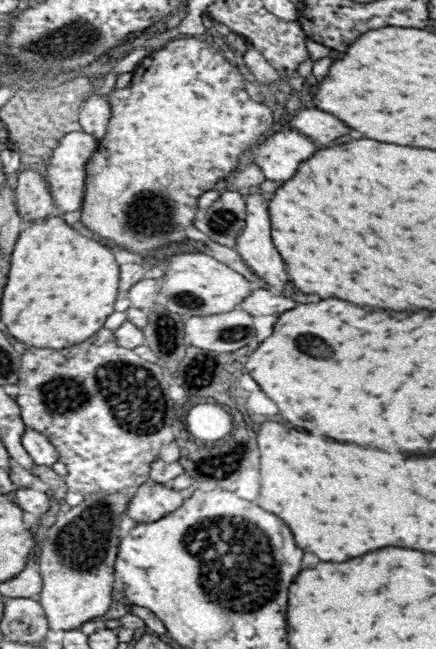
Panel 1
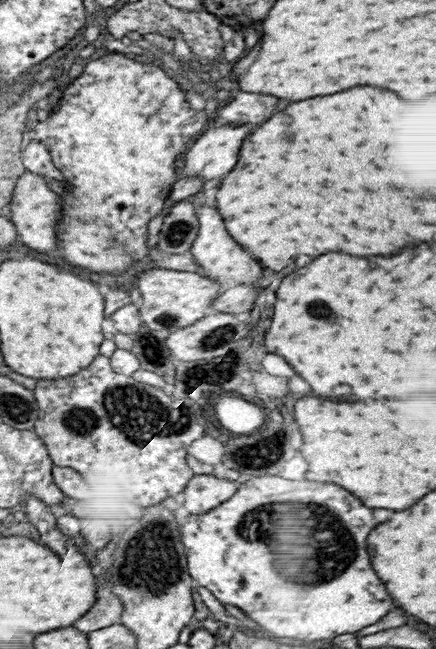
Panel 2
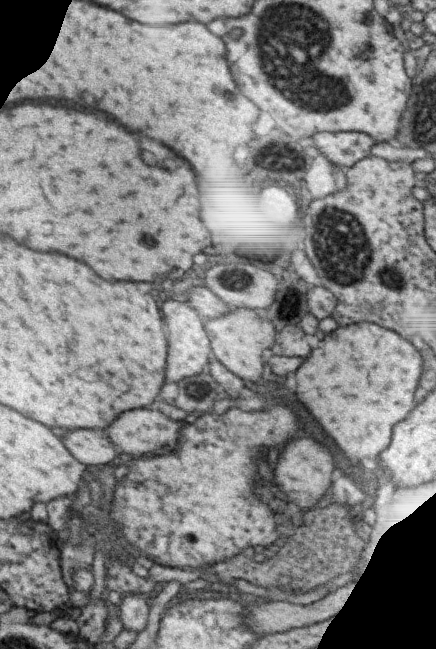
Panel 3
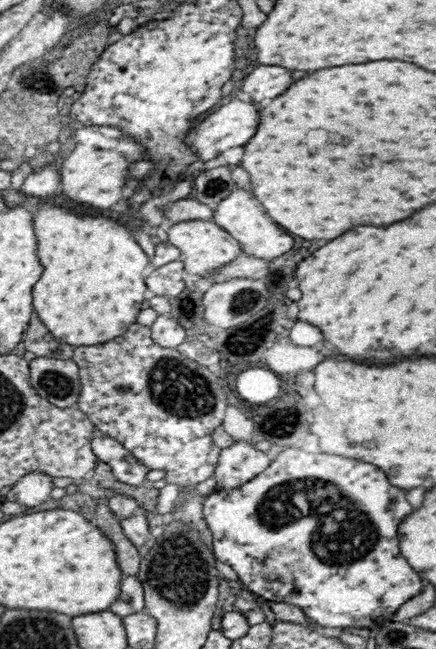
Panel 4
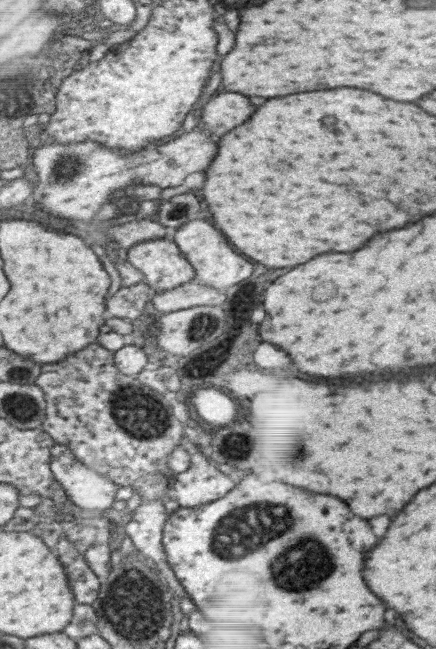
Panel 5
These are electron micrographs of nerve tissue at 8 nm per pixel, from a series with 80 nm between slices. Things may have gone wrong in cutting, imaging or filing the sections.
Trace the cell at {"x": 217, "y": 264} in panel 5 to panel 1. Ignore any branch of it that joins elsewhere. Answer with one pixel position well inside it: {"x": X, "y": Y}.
{"x": 255, "y": 246}

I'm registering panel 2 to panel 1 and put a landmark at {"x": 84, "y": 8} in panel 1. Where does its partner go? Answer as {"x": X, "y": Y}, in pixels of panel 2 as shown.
{"x": 0, "y": 46}

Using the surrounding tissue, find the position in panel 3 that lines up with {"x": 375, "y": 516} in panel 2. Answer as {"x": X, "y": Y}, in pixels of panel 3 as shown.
{"x": 224, "y": 31}

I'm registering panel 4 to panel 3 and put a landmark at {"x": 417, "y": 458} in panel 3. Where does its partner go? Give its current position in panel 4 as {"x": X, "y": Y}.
{"x": 0, "y": 259}

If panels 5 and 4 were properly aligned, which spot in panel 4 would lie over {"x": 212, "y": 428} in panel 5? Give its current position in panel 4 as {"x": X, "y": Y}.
{"x": 249, "y": 403}

